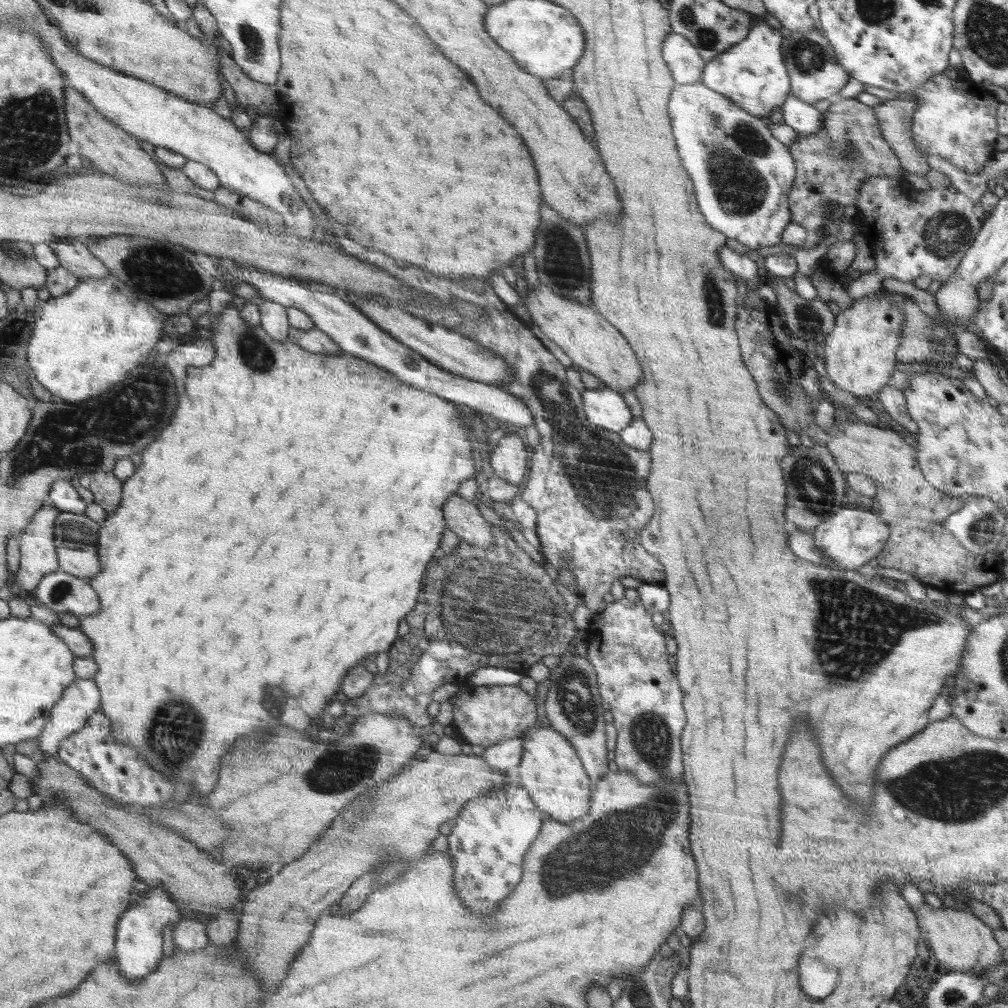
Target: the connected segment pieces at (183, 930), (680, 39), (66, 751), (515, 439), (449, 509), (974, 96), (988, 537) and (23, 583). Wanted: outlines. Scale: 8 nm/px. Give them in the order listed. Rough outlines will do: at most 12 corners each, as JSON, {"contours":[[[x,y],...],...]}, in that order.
{"contours":[[[189,914],[174,929],[187,951],[211,945],[208,921]],[[666,36],[664,60],[678,85],[700,82],[706,61],[686,36]],[[100,708],[59,755],[118,803],[159,808],[174,780]],[[508,432],[490,455],[493,474],[521,485],[529,472],[522,436]],[[446,502],[446,528],[478,547],[493,544],[493,527],[477,502]],[[946,74],[916,91],[912,140],[969,175],[994,158],[998,100]],[[972,495],[944,526],[962,547],[991,556],[1006,513]],[[51,502],[21,536],[16,586],[34,592],[61,569],[56,534]]]}

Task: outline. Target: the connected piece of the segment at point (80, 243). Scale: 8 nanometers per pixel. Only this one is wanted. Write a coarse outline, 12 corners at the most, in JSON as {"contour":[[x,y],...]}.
{"contour":[[86,235],[51,244],[80,282],[112,274]]}

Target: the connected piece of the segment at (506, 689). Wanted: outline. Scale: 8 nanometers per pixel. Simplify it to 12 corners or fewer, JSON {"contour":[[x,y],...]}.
{"contour":[[519,685],[476,686],[450,698],[466,742],[522,736],[536,703]]}

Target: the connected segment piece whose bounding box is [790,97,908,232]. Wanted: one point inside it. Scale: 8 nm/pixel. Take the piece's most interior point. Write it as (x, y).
(850, 148)

